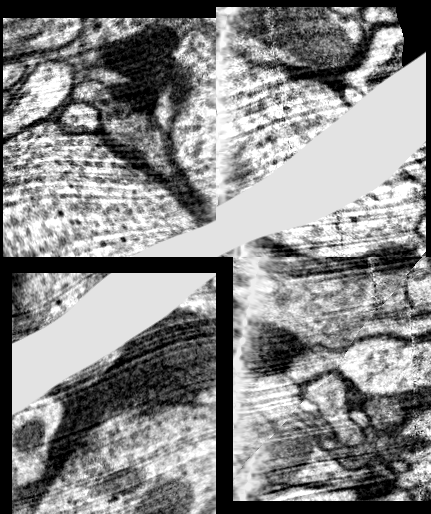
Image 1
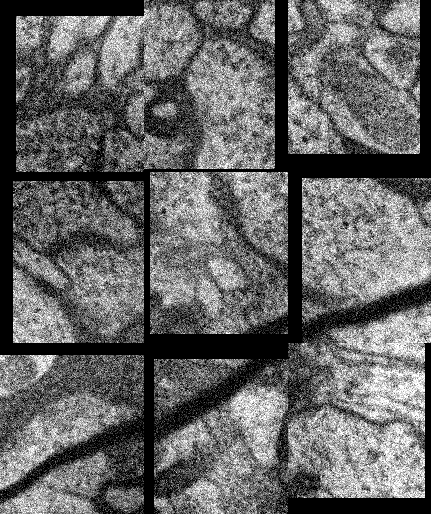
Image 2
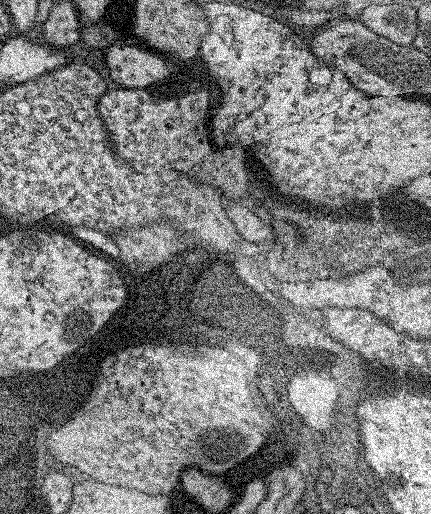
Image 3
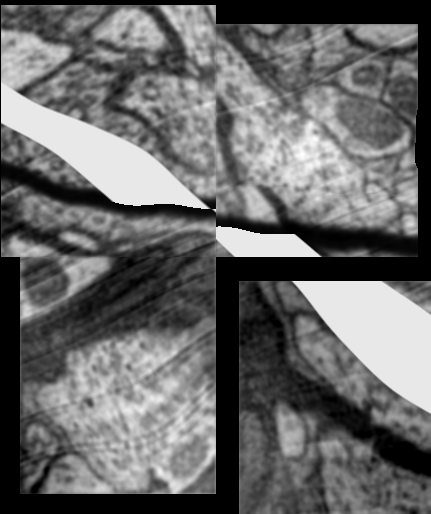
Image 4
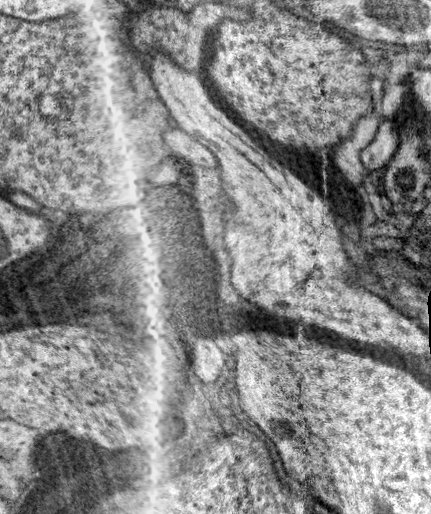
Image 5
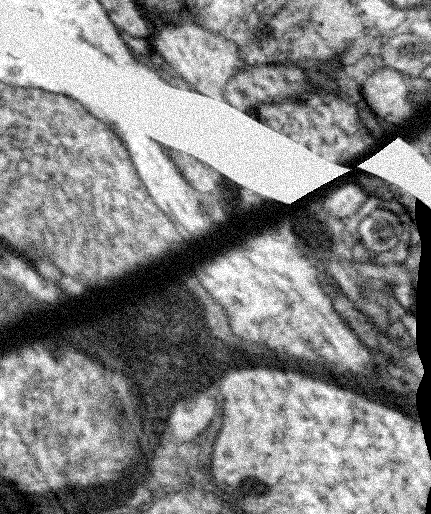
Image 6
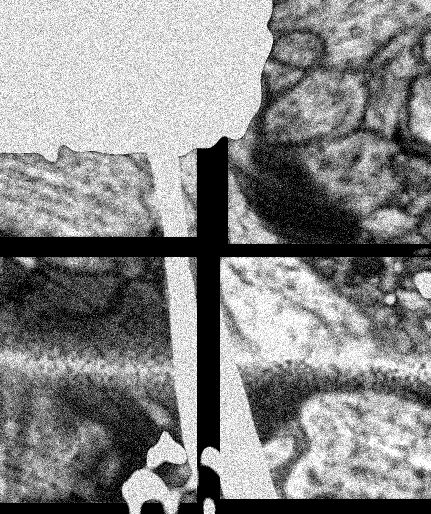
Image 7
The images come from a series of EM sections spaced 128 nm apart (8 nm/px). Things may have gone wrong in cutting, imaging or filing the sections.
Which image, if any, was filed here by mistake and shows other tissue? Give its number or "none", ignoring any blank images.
none

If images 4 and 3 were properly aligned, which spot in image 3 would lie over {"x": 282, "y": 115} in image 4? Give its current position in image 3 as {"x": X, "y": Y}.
{"x": 298, "y": 69}

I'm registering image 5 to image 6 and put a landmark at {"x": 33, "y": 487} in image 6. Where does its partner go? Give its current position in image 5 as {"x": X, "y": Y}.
{"x": 69, "y": 439}

